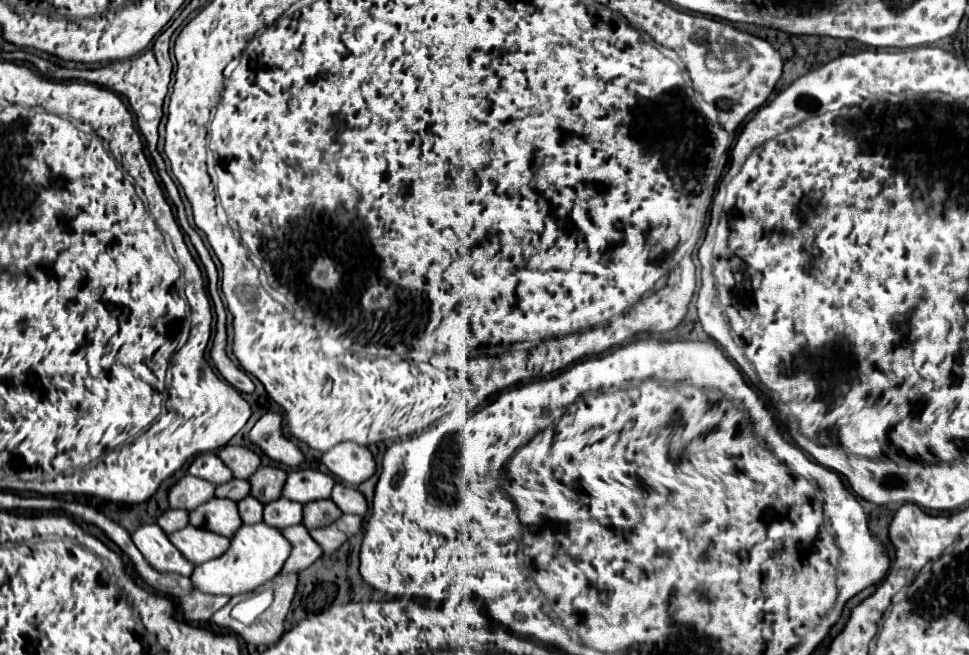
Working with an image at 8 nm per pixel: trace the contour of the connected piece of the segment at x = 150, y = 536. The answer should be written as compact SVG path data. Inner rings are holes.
M156 524L140 526L132 534L132 542L154 570L176 572L182 576L188 576L194 570L194 566L188 564L188 560L184 560L184 556L180 556L172 544L168 544L168 536Z

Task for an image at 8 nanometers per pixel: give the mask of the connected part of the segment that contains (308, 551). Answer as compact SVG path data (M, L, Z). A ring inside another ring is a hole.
M296 524L296 526L290 526L288 530L282 530L282 534L290 542L292 550L290 550L290 556L284 564L284 568L280 570L280 574L302 572L304 568L314 564L322 556L320 546L316 546L316 542L312 542L308 530L304 530L302 524Z

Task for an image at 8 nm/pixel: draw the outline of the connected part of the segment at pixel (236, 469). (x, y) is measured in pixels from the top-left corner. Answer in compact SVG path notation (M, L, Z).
M224 446L224 450L218 450L218 458L232 470L232 476L240 480L248 480L260 466L260 456L242 446Z

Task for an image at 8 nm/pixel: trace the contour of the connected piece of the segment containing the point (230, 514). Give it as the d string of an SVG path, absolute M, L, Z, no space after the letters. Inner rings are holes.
M212 498L188 514L188 524L232 538L242 522L236 502L228 502L226 498Z

